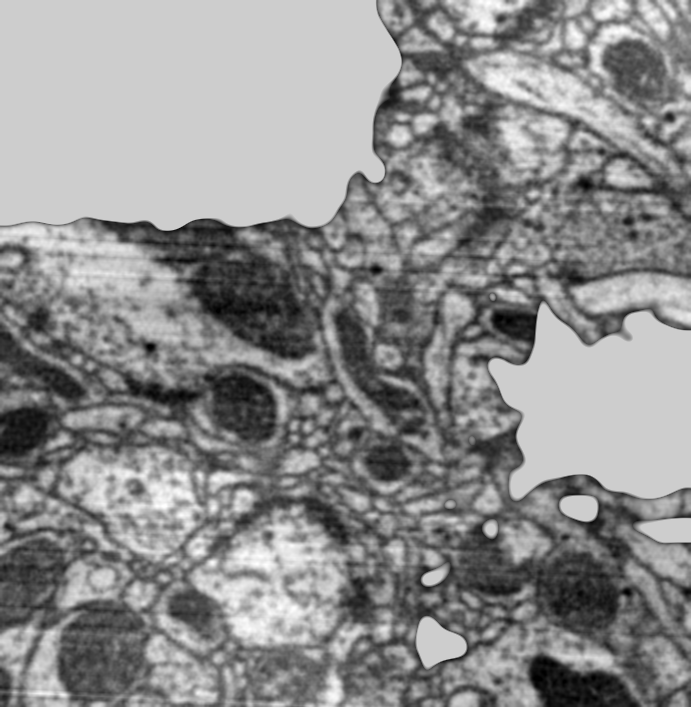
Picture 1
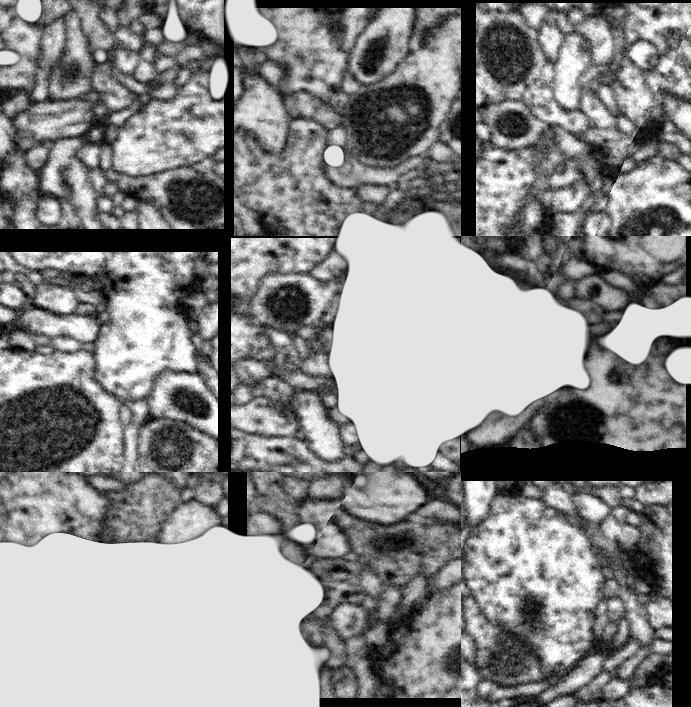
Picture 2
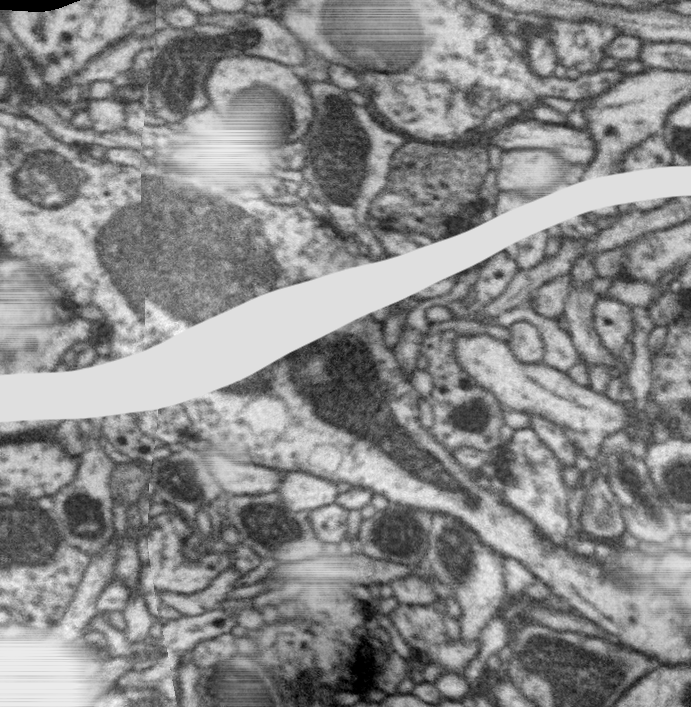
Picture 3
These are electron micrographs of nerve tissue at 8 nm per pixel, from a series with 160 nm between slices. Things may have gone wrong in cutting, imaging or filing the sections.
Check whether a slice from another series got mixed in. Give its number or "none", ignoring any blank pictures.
none

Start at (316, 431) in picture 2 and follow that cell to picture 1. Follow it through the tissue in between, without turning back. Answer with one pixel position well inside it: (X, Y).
(489, 390)

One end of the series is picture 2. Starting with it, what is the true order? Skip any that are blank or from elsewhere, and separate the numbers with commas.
2, 1, 3

